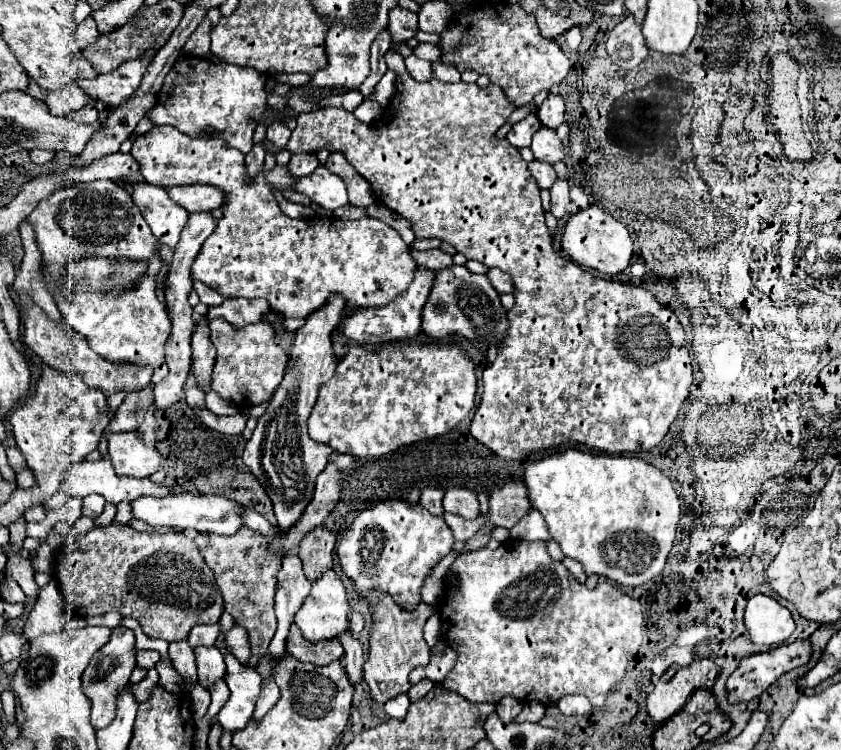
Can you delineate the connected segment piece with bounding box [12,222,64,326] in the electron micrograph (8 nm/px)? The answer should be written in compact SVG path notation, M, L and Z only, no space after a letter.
M26 222L20 224L20 236L22 236L22 244L24 244L24 260L18 268L18 276L16 276L12 288L18 292L26 292L34 300L34 304L40 304L42 312L46 312L50 316L50 320L54 320L58 326L64 326L62 314L58 312L54 298L50 296L48 288L38 280L42 252L34 240L34 230L30 228L30 224L26 224Z

